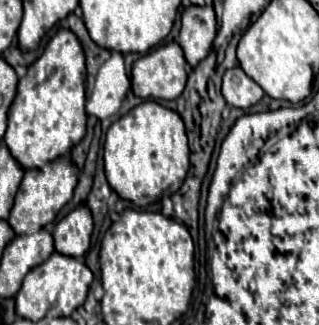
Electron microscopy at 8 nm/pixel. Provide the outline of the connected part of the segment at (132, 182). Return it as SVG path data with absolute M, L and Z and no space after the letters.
M146 100L108 128L104 142L106 180L120 198L146 206L162 196L174 194L182 186L190 166L188 154L190 150L182 118L156 100Z

